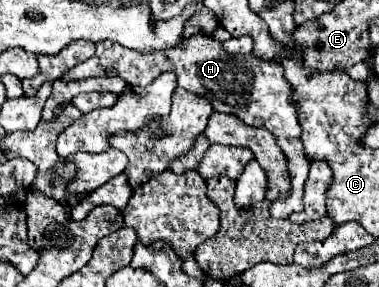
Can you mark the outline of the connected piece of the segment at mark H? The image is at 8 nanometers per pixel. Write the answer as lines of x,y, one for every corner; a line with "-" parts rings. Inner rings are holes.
195,34
183,40
183,44
179,44
177,48
169,48
165,52
153,52
153,54
141,54
141,52
127,50
111,42
99,42
97,52
89,60
77,64
77,68
71,68
71,72
67,72
63,80
79,80
79,78
89,78
89,76
119,76
129,86
147,86
163,72
175,72
177,86
209,100
215,112
235,114
245,124
259,126
275,134
277,144
287,158
293,190
291,190
291,196
283,204
271,206
271,216
289,218
293,212
301,212
303,210
303,184
309,174
309,160
307,156
303,156
299,112
297,112
297,104
291,102
293,88
283,76
283,66
279,62
271,64
259,58
255,60
255,56
251,54
227,54
221,42
205,34

